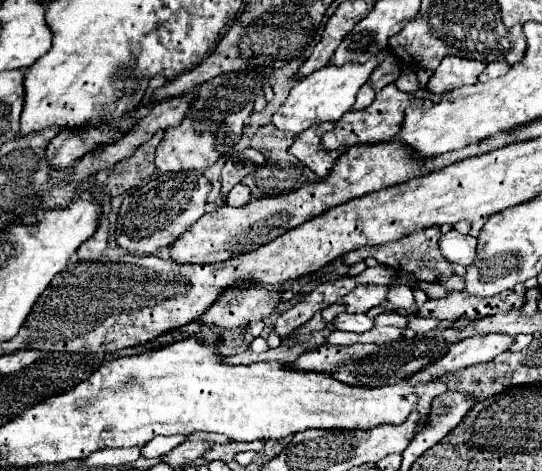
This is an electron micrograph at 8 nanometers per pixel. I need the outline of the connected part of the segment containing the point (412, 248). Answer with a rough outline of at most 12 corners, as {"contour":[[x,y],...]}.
{"contour":[[439,227],[399,241],[349,251],[347,265],[375,257],[381,265],[437,283],[453,275],[439,253]]}

